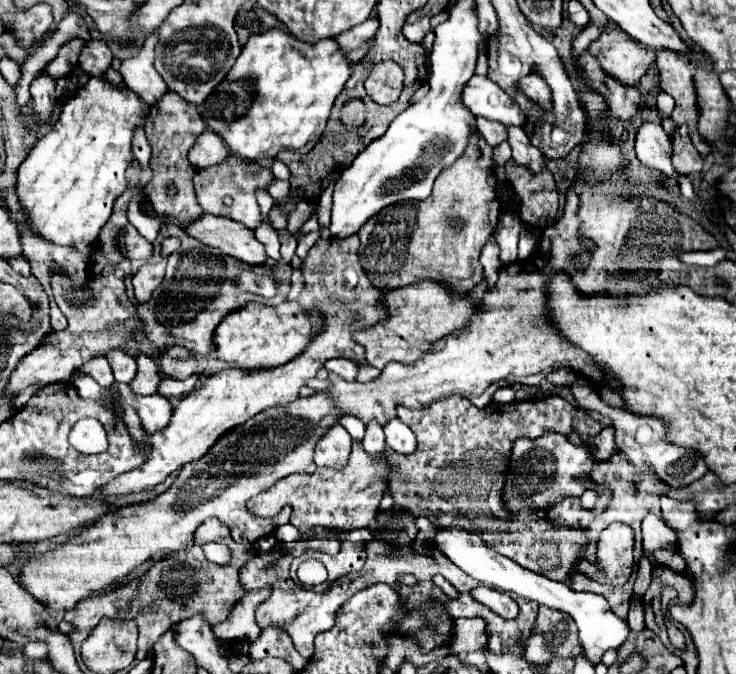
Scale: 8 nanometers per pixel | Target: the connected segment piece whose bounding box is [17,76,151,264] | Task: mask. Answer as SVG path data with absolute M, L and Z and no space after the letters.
M93 76L63 104L63 112L53 130L37 140L27 160L17 170L17 194L29 214L31 228L51 242L75 246L83 254L85 264L91 262L89 254L93 242L111 218L115 200L127 190L125 172L135 160L131 140L135 128L145 124L145 114L149 114L149 108L151 106L127 86L117 86L105 76Z

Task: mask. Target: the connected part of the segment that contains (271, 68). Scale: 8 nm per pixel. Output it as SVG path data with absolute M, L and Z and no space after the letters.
M267 30L263 34L253 34L243 46L235 66L233 76L229 74L223 84L205 100L203 122L207 130L219 134L225 144L241 158L261 162L265 158L275 158L281 150L311 150L321 138L331 106L343 84L349 78L349 62L359 62L369 50L363 44L359 50L343 54L335 40L319 40L317 44L307 44L295 40L285 30Z

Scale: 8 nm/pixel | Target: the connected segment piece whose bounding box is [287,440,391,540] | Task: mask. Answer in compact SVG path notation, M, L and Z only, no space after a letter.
M353 440L353 450L355 450L355 456L351 456L349 458L349 462L347 462L347 466L343 468L343 470L331 470L331 468L317 468L313 474L291 474L289 476L289 506L293 508L293 512L291 512L291 524L293 526L297 526L299 530L301 530L301 534L303 534L303 540L307 540L307 538L311 538L311 528L313 526L325 526L325 528L337 528L337 530L353 530L353 528L367 528L367 526L371 526L373 522L375 522L375 516L377 516L377 512L379 512L379 504L381 504L381 500L383 500L383 496L385 496L385 490L389 488L389 482L391 482L391 464L389 464L389 460L387 460L387 454L383 452L383 454L369 454L369 452L365 452L363 450L363 444L359 442L359 440Z

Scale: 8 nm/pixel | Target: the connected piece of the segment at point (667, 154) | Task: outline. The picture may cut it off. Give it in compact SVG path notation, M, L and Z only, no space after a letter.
M643 122L637 130L635 140L637 158L651 170L675 178L677 170L671 164L671 136L661 128L661 124Z

